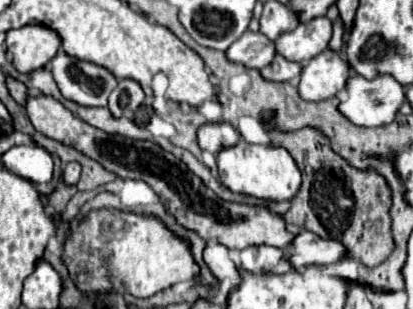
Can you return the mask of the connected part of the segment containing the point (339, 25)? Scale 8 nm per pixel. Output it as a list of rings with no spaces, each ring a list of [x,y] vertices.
[[[338,17],[333,23],[333,34],[329,43],[329,48],[342,54],[342,36],[343,36],[343,22],[340,17]]]

